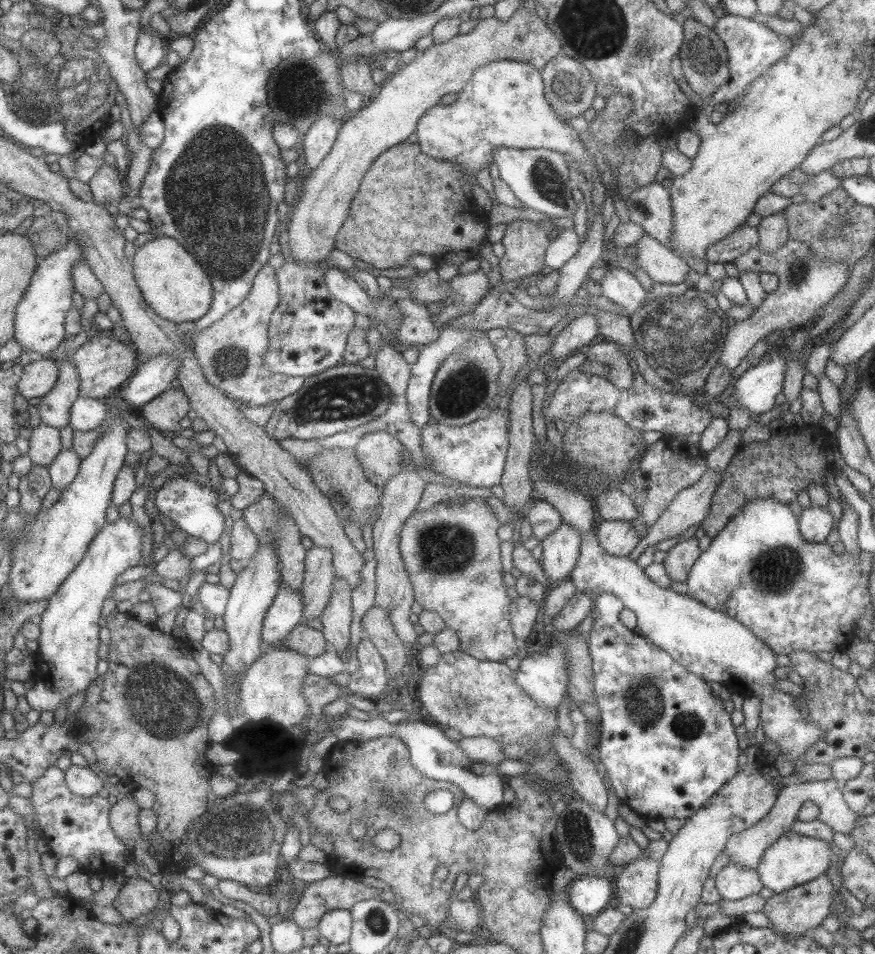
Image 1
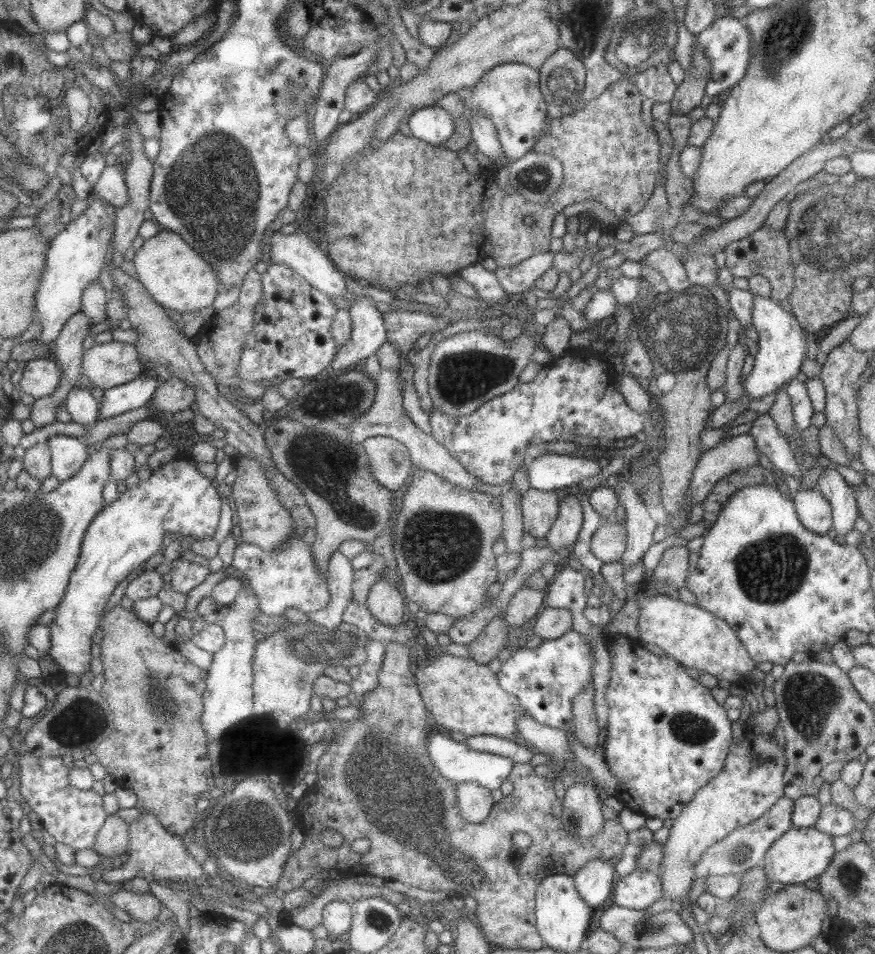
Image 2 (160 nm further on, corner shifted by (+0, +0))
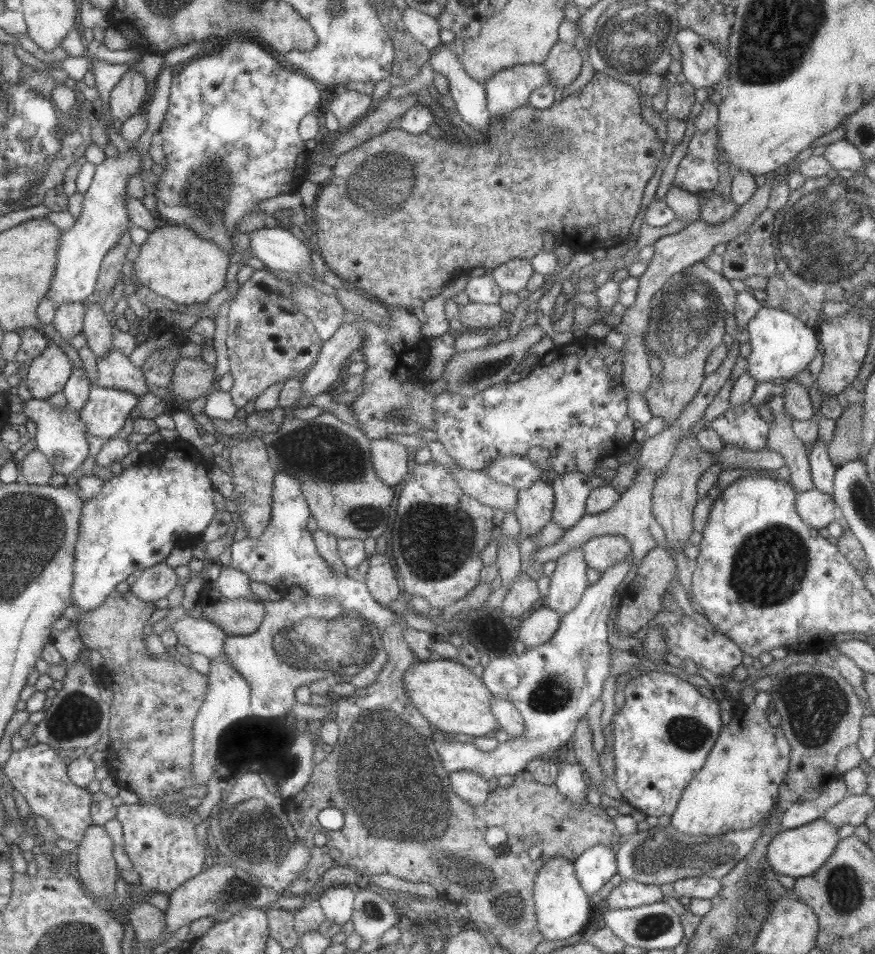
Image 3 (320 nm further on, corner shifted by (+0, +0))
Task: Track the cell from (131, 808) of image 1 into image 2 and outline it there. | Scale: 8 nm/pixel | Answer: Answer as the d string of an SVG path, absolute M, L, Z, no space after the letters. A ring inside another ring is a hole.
M114 814L106 815L95 835L92 849L104 862L117 861L128 848L128 823Z

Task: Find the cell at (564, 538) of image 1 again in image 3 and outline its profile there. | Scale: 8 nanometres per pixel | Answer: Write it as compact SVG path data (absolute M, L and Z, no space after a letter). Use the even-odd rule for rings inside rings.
M565 471L553 475L549 483L554 492L553 522L567 530L585 514L587 495L603 481L594 472Z

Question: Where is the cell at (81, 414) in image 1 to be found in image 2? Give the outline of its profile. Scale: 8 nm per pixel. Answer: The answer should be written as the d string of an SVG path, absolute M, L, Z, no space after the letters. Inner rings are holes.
M85 384L71 387L66 394L65 409L74 422L85 426L92 425L99 417L99 407L95 398L91 397Z

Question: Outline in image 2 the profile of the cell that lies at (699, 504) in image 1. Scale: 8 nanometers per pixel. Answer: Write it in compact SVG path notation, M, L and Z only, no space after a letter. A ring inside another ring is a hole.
M748 433L721 439L714 447L703 451L693 469L686 492L686 513L696 502L704 500L718 480L724 480L736 470L757 465L759 455Z

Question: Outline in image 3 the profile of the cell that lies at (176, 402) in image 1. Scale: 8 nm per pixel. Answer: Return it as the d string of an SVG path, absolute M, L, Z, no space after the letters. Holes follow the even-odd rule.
M179 357L170 382L173 399L190 402L203 396L216 380L213 370L214 366L205 361Z

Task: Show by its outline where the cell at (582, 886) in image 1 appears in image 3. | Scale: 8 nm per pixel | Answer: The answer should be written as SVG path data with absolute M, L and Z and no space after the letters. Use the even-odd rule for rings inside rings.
M590 846L572 861L575 878L587 896L601 889L616 873L614 851L608 846Z

